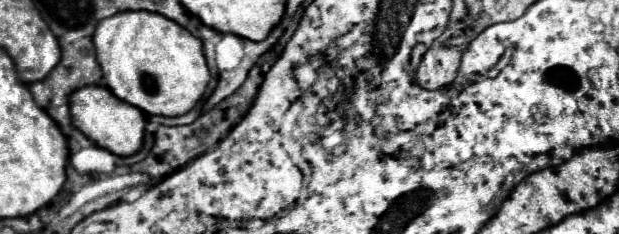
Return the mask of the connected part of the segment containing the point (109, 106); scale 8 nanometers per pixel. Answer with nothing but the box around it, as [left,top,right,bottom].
[71,86,145,156]

